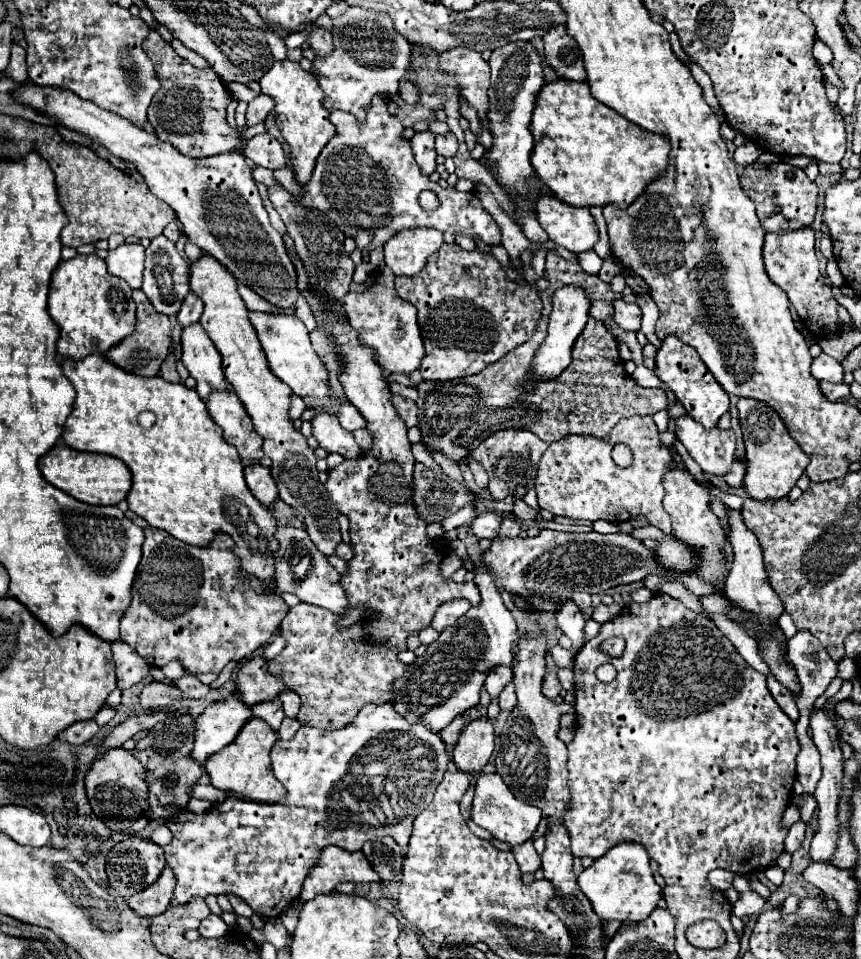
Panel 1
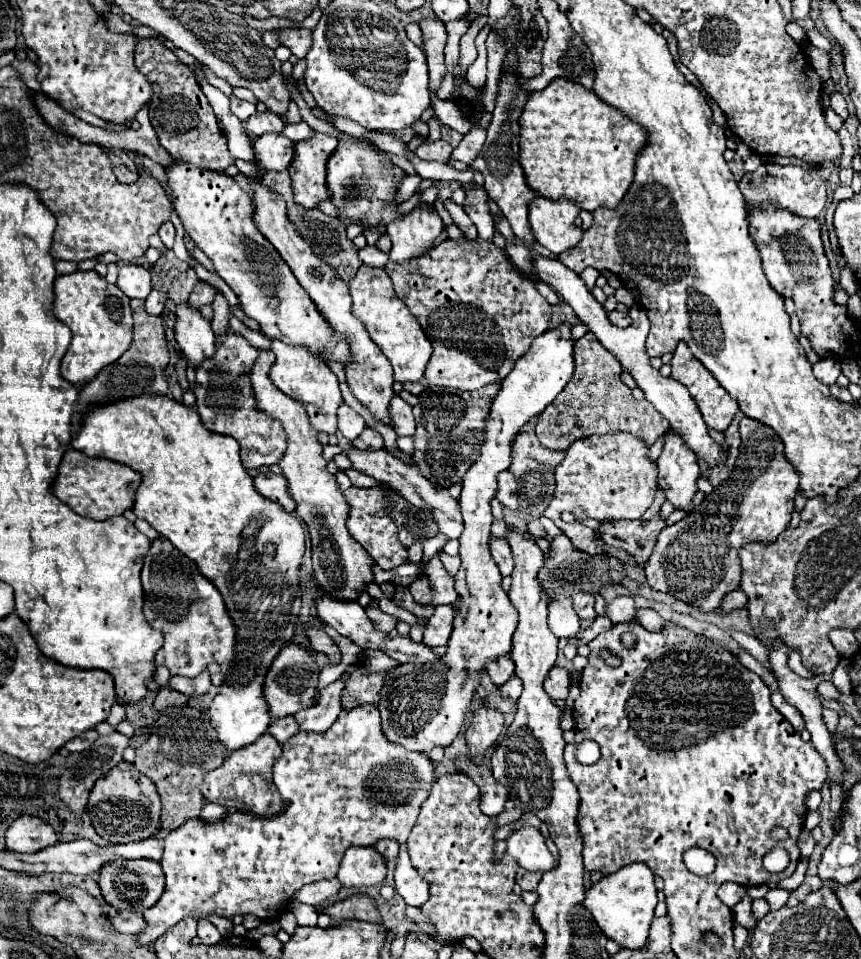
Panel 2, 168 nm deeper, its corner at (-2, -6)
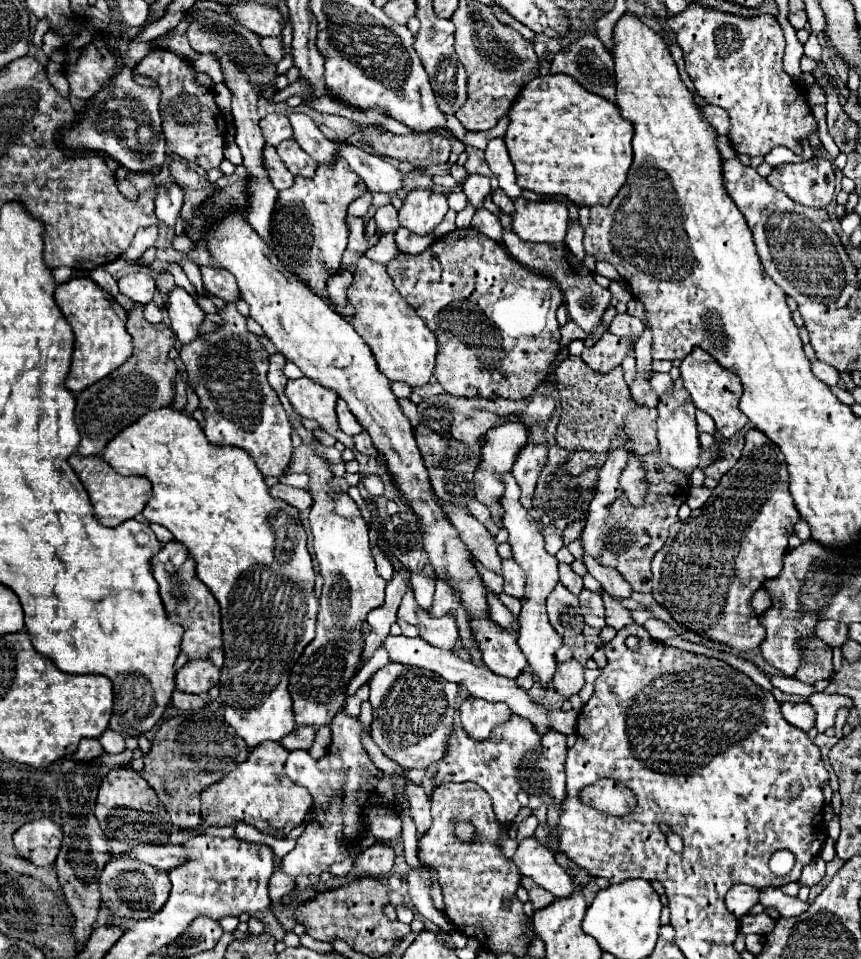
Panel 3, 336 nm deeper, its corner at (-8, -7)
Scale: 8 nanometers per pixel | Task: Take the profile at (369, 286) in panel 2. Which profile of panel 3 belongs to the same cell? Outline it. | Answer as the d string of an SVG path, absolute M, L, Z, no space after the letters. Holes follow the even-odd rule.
M362 256L354 270L354 282L348 290L348 298L352 300L354 314L346 320L354 326L354 330L368 342L380 372L388 380L406 382L408 386L424 386L432 378L434 362L436 362L436 336L428 330L424 320L414 312L414 308L402 300L392 278L386 272L386 266L368 260Z

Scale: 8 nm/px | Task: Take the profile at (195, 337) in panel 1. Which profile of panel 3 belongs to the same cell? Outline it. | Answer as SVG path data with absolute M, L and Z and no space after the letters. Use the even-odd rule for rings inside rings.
M176 286L172 290L166 310L172 320L172 330L180 342L192 342L200 336L198 328L206 320L206 314L184 288Z

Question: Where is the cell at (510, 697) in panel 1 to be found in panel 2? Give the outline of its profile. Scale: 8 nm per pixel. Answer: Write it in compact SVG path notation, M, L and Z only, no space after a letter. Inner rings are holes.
M514 675L508 683L504 683L504 685L500 687L500 691L502 691L502 697L516 701L516 699L520 697L520 693L522 693L522 681Z

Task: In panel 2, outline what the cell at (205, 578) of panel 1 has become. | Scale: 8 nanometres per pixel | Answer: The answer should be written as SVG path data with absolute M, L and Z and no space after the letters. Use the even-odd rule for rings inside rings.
M158 537L152 541L152 547L144 559L142 567L142 587L144 587L144 613L148 623L158 629L164 635L164 645L156 653L156 665L166 665L172 675L184 675L184 677L196 677L206 669L208 663L216 661L220 665L228 665L234 655L234 625L232 619L226 613L224 601L220 591L206 581L200 571L196 569L196 563L182 555L168 539Z

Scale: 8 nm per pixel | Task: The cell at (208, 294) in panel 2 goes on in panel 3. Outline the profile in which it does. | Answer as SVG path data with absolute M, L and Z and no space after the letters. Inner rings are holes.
M200 266L200 270L202 270L204 286L212 296L222 298L224 302L234 302L240 296L236 288L236 280L232 280L230 272L224 272L222 268L216 266Z

